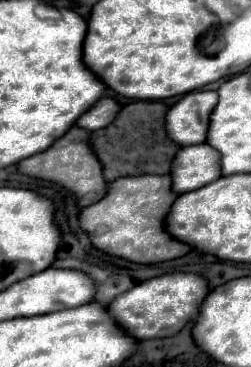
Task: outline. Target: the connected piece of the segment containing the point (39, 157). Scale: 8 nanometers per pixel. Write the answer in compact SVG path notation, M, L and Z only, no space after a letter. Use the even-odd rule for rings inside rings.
M72 126L64 134L64 138L60 138L56 144L52 144L46 152L40 152L40 154L34 154L34 156L22 160L18 164L18 170L22 174L42 178L42 180L52 180L52 182L66 186L68 190L72 190L76 194L80 206L90 206L108 192L108 182L104 178L100 160L96 158L96 152L90 146L90 132L86 132L78 126Z

